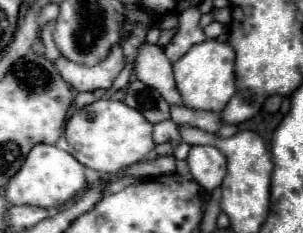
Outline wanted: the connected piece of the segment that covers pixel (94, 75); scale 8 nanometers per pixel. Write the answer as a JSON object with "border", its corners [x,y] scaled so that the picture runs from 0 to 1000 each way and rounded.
{"border":[[[383,193],[383,210],[370,210],[370,227],[330,279],[310,279],[304,296],[290,296],[277,279],[251,279],[211,245],[198,245],[185,262],[185,288],[198,296],[205,339],[257,391],[356,382],[370,365],[370,348],[383,339],[383,322],[409,296],[409,279],[416,270],[409,270],[396,193]]]}

